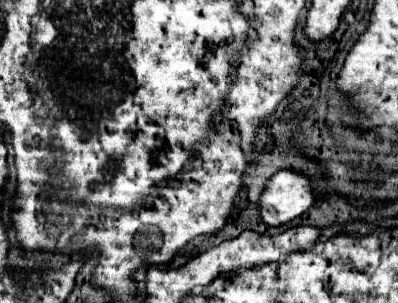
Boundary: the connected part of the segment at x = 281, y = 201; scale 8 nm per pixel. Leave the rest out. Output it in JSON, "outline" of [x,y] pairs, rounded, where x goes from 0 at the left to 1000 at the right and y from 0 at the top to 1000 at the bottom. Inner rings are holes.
{"outline":[[[704,564],[668,597],[668,617],[648,657],[653,723],[678,749],[714,743],[754,716],[784,663],[784,617],[769,578],[744,564]]]}

